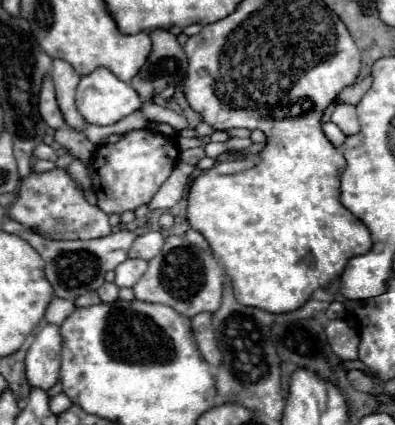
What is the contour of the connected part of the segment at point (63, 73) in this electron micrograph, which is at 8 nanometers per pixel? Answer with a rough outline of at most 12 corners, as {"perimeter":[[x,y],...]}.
{"perimeter":[[62,59],[52,63],[52,81],[66,125],[84,131],[74,93],[80,75]]}

